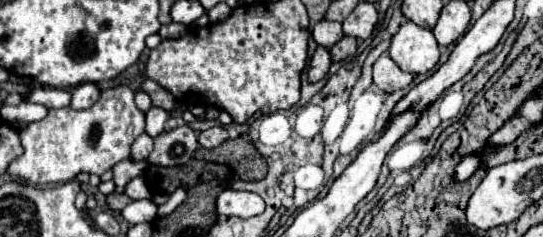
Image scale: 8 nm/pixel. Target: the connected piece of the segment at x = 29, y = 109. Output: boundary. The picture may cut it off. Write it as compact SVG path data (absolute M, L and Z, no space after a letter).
M22 103L20 107L16 107L16 117L20 121L26 121L26 123L32 123L32 121L40 121L48 115L48 107L46 105L38 105L38 103Z

